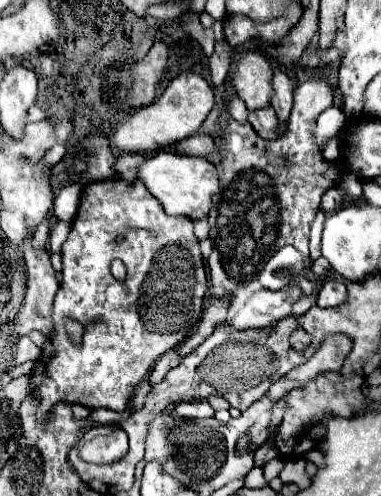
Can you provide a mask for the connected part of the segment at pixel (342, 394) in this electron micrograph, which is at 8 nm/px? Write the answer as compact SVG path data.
M328 372L310 380L303 389L293 389L283 397L287 411L283 417L283 423L277 427L275 435L275 447L285 459L297 459L299 453L305 453L313 449L323 433L325 433L325 419L329 417L353 417L355 411L359 411L365 403L365 397L361 395L365 375L357 373L353 377L345 377L339 372Z

